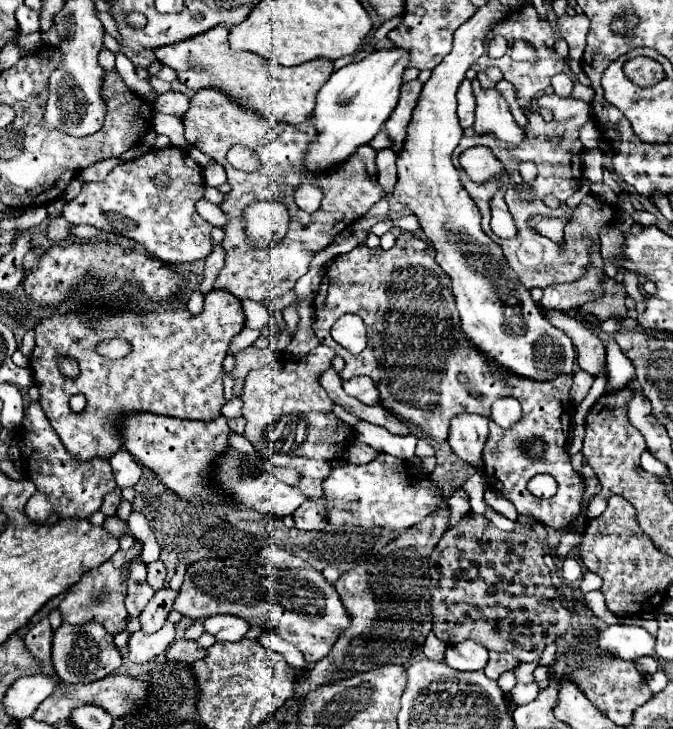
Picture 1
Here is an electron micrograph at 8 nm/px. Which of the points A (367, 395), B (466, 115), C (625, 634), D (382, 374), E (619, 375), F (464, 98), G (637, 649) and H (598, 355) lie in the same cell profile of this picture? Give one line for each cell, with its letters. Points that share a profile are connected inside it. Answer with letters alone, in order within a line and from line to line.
A
B F
C G
D
E
H

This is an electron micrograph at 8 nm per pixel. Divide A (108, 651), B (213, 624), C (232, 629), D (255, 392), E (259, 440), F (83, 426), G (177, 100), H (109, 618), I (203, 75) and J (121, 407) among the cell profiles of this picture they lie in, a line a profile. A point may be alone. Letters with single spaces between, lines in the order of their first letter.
A
B C
D E
F J
G
H
I

